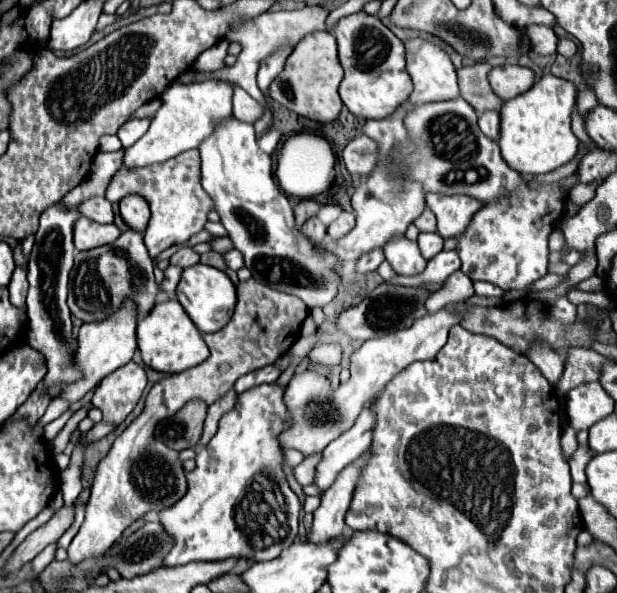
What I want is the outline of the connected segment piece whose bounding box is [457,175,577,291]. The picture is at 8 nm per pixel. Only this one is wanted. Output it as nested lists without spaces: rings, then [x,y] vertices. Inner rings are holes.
[[[571,175],[539,191],[531,191],[525,185],[511,197],[477,211],[467,231],[459,235],[457,253],[463,263],[461,271],[473,281],[489,281],[503,291],[527,289],[533,281],[543,277],[547,273],[547,239],[553,231],[551,223],[555,223],[557,217],[563,217],[565,193],[561,187],[573,187],[575,183],[575,175]]]

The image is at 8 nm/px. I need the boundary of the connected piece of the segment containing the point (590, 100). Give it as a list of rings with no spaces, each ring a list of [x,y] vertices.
[[[583,89],[577,95],[577,111],[581,117],[585,117],[589,111],[593,111],[597,107],[597,99],[593,95],[593,89]]]

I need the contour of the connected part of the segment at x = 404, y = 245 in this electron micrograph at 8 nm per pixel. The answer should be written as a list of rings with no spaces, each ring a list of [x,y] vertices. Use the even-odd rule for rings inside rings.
[[[405,237],[393,239],[393,243],[389,243],[389,247],[385,247],[383,251],[385,251],[385,259],[391,263],[397,275],[419,275],[427,267],[427,261],[421,257],[417,243]]]

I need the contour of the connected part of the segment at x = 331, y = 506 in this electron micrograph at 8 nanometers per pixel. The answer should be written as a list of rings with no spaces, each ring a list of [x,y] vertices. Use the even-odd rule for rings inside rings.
[[[365,455],[357,459],[357,463],[351,463],[329,491],[321,497],[319,509],[313,513],[313,527],[307,535],[309,543],[327,543],[333,539],[339,539],[343,535],[343,517],[349,509],[353,487],[357,483],[357,475],[361,475],[361,463],[365,463]]]

